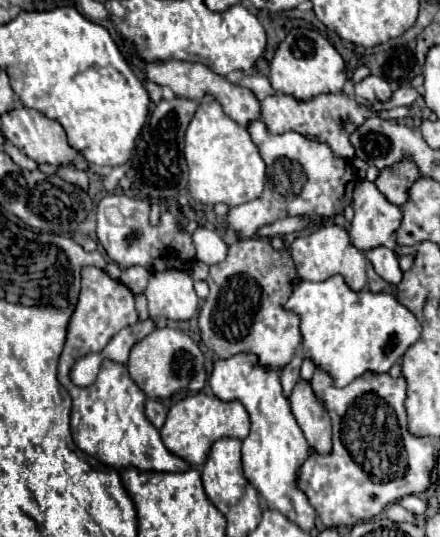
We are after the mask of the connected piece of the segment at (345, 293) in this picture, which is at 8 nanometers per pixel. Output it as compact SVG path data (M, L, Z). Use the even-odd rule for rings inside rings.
M340 274L330 276L324 282L300 280L294 286L286 308L300 314L300 332L306 356L326 370L334 378L336 386L346 386L366 370L388 372L422 334L416 316L392 294L370 290L356 292Z

